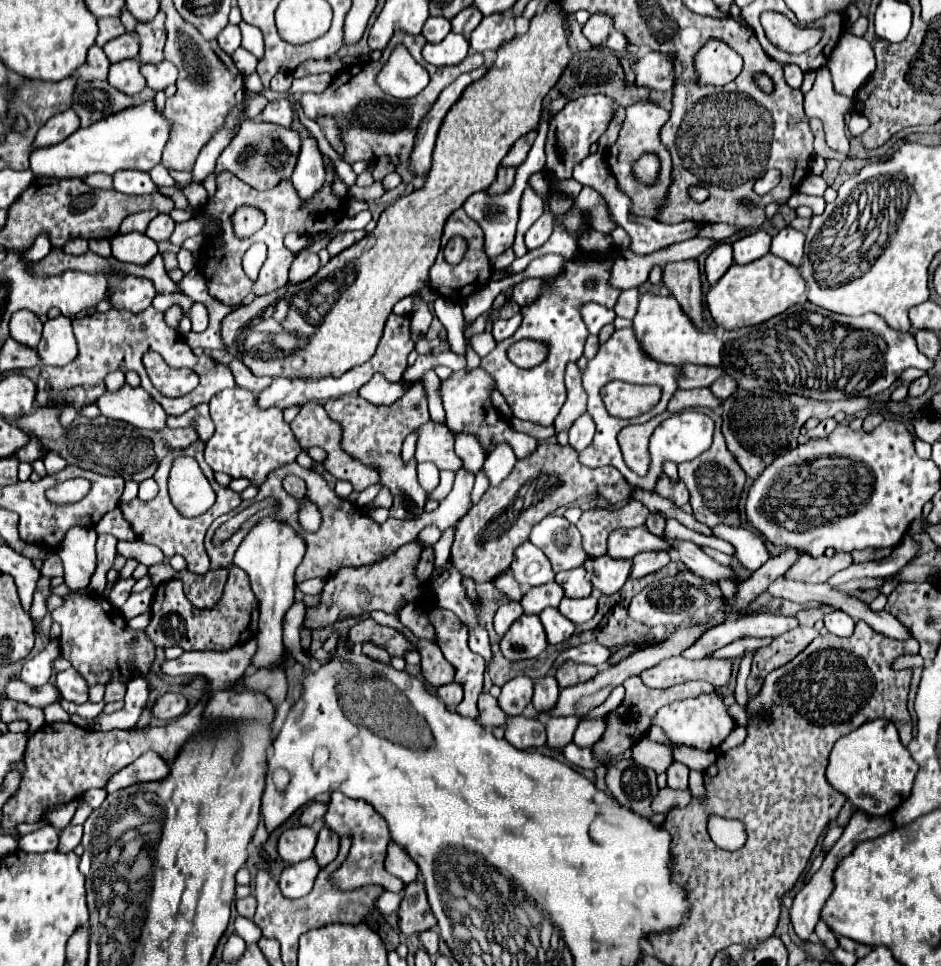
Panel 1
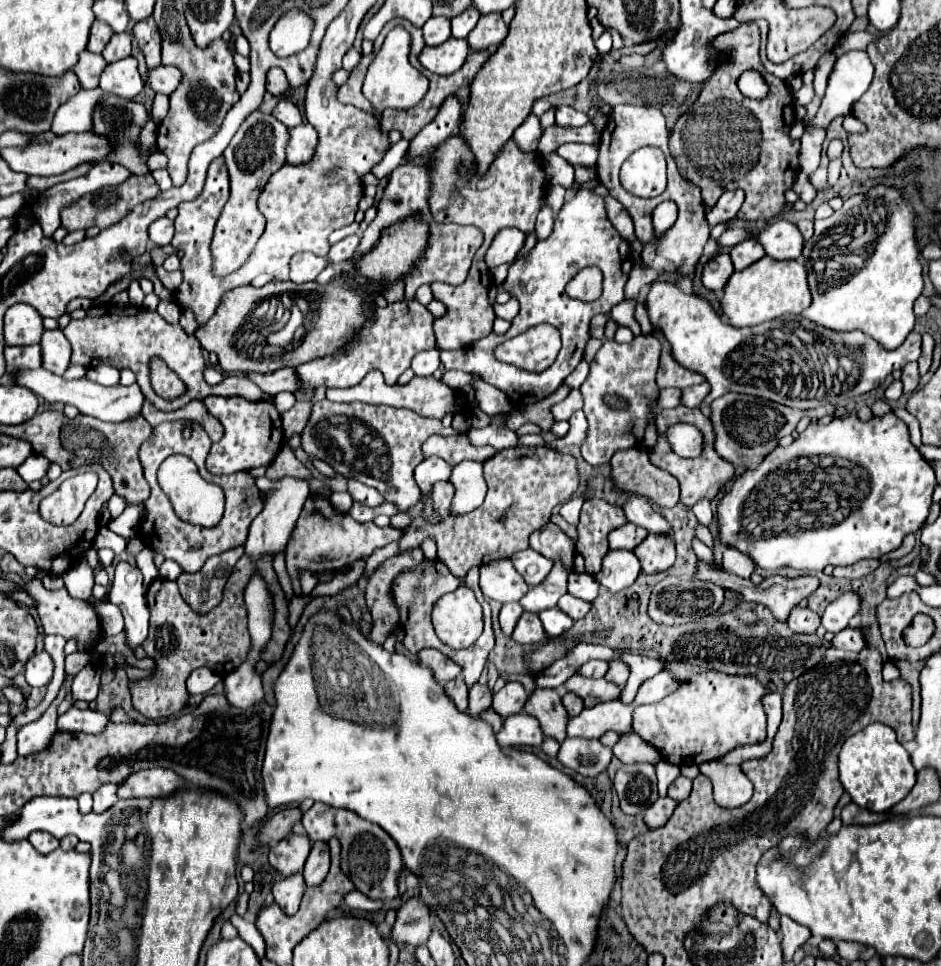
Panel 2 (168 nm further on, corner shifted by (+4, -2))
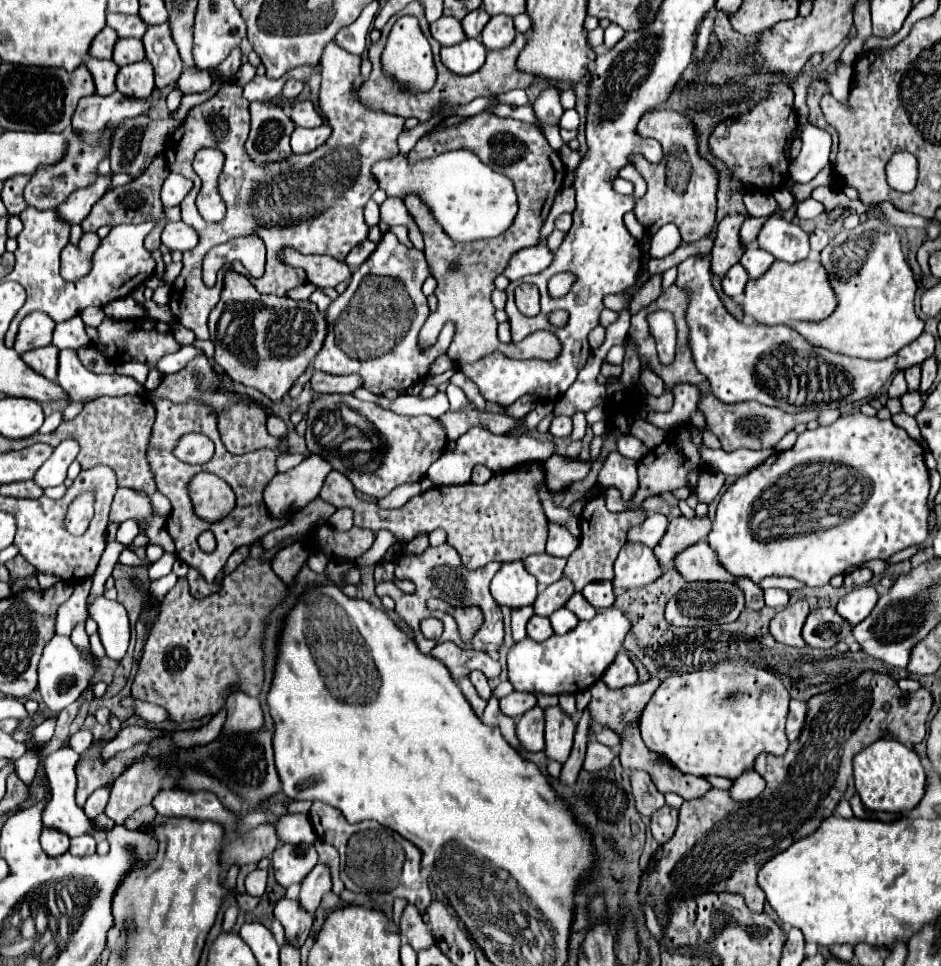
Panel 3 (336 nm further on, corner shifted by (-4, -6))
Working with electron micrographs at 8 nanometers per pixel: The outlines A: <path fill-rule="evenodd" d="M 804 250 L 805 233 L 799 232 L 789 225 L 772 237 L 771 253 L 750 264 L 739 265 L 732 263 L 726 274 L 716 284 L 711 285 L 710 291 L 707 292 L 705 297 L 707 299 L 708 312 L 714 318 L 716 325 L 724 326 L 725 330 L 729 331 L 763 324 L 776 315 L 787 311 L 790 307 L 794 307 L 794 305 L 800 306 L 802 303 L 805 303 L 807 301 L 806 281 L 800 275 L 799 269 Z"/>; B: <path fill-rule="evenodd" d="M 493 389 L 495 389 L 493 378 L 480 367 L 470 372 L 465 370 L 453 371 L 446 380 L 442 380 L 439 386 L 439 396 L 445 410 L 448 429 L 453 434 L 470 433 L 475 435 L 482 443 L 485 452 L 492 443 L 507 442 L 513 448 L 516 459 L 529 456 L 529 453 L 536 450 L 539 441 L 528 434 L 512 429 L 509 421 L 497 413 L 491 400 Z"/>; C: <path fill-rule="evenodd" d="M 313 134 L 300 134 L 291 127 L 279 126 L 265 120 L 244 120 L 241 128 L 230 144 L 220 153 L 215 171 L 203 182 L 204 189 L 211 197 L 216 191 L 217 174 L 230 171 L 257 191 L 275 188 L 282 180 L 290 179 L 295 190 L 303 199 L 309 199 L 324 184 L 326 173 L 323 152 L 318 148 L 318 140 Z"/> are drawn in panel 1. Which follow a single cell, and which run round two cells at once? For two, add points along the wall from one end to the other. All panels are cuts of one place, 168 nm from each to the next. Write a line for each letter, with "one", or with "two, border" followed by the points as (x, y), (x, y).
A: two, border (771, 253), (785, 259), (798, 267)
B: one
C: two, border (302, 134), (299, 151), (296, 154), (296, 161), (290, 178)

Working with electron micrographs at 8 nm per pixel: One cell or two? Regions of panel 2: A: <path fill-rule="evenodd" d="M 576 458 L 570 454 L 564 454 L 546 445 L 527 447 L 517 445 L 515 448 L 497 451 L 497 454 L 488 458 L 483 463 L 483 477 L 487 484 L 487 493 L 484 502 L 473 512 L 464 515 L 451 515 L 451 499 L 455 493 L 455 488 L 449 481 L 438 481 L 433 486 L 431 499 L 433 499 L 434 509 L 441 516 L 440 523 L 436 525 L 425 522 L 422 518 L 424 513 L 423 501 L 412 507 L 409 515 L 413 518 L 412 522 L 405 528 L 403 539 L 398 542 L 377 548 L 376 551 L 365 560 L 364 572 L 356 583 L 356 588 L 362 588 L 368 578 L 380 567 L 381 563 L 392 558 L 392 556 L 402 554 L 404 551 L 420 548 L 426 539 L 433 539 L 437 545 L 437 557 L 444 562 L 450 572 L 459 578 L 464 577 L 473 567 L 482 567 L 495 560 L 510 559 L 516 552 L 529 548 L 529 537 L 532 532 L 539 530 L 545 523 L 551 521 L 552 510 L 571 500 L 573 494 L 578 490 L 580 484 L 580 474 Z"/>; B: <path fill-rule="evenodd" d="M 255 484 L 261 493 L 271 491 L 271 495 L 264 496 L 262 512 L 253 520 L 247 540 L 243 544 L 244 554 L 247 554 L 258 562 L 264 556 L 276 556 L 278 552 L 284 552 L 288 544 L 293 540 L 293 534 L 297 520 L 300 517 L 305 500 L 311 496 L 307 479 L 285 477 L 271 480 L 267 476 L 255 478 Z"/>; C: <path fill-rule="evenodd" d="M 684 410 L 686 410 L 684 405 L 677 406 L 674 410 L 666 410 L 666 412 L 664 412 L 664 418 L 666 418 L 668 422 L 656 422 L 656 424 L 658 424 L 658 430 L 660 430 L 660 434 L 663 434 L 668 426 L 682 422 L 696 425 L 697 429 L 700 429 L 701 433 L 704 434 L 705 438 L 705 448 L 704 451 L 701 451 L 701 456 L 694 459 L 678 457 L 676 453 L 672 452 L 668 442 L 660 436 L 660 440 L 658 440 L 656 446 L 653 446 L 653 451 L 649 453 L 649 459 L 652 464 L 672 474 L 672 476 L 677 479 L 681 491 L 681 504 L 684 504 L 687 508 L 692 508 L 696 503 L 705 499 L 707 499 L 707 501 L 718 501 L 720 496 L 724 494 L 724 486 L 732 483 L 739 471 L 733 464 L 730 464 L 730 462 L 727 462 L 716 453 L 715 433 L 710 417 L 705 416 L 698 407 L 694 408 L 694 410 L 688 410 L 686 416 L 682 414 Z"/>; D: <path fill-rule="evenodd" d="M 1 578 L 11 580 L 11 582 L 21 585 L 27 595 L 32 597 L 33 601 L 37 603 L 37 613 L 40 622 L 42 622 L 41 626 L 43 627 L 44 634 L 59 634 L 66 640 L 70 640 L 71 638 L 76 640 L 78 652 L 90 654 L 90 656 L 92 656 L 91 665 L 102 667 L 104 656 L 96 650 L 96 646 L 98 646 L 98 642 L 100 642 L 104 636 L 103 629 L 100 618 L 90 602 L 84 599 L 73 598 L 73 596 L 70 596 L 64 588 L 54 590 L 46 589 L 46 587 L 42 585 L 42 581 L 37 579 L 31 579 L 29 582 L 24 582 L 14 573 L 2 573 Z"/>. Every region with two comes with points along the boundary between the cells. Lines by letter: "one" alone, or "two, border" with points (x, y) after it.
A: one
B: one
C: one
D: one

